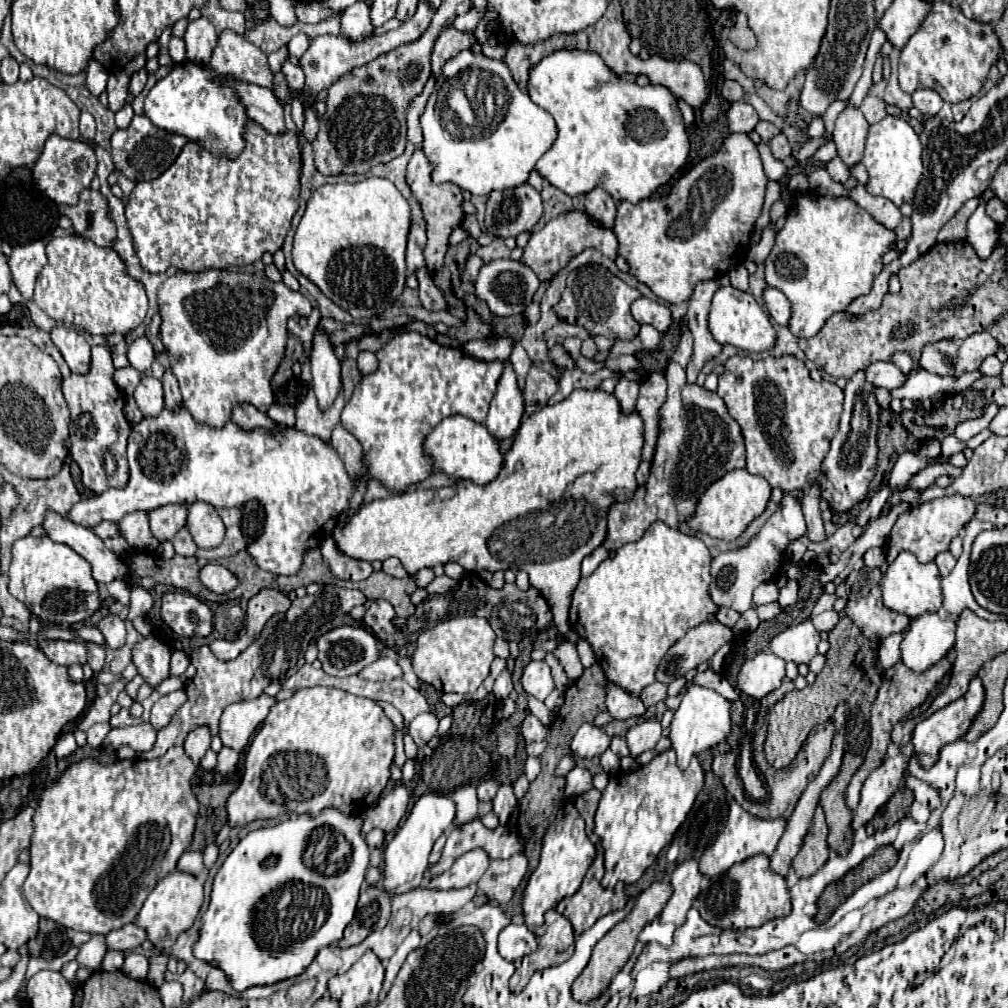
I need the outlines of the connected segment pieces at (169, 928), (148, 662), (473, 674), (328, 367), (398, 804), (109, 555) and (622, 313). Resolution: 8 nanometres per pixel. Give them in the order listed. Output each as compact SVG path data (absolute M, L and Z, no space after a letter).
M172 872L166 878L162 878L156 884L156 888L148 894L140 914L136 916L136 924L146 928L148 940L154 946L158 946L162 950L168 950L174 944L174 940L178 938L178 934L188 930L194 924L194 920L196 920L196 916L200 912L202 902L204 902L202 882L196 876L192 876L192 874Z
M146 636L134 644L132 662L150 686L158 686L164 678L168 678L170 650L158 638Z
M464 616L438 622L434 628L420 632L416 652L412 656L412 668L422 682L440 692L474 692L490 672L490 664L494 660L494 640L496 634L486 618Z
M322 330L314 332L310 362L312 362L312 386L318 398L318 408L326 410L334 402L342 384L340 384L340 360L336 358L332 344Z
M398 784L394 790L390 790L386 796L382 796L366 814L362 826L362 834L365 835L372 828L382 828L384 832L392 832L398 828L402 816L406 814L410 800L410 792L404 784Z
M54 512L46 516L42 526L48 538L74 548L92 566L92 576L98 584L124 580L130 574L130 568L124 564L124 560L116 552L108 550L90 528L68 522L64 516L58 516Z
M586 264L578 270L568 274L568 284L564 290L562 300L556 306L556 312L560 318L564 318L570 324L580 324L588 328L592 334L604 334L610 338L634 338L640 330L638 322L630 316L630 304L640 298L642 294L622 282L618 276L614 276L610 270L606 270L600 264Z

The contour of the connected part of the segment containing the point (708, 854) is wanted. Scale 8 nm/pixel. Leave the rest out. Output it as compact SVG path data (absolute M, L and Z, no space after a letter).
M730 802L726 826L724 826L722 834L718 836L718 840L710 848L704 850L704 854L700 858L700 872L704 876L720 876L736 862L744 862L746 858L752 858L758 854L770 856L784 832L784 826L786 826L786 820L782 820L782 818L760 820L756 816L750 816L746 810L742 810L738 802Z

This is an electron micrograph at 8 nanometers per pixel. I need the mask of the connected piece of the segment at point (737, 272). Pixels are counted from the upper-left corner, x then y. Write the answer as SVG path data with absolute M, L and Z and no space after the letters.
M742 264L736 266L736 268L732 268L728 276L730 276L730 282L732 282L734 288L738 288L742 292L748 290L748 270Z

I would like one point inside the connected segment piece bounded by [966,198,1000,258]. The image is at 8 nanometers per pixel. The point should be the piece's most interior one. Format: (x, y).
(983, 232)

